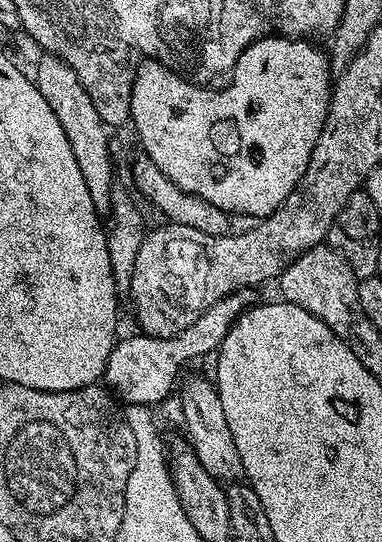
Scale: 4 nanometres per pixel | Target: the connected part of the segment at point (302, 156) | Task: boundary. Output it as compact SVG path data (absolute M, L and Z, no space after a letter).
M267 35L265 39L257 39L248 49L244 49L242 56L238 58L232 74L229 76L230 95L226 91L210 91L209 86L199 85L181 75L177 71L171 71L162 63L157 63L154 59L146 59L139 62L134 69L134 85L132 87L132 109L130 110L130 123L134 131L138 134L138 139L142 142L145 158L151 159L180 189L216 205L220 210L229 213L231 216L251 215L254 221L261 221L267 215L271 215L276 209L284 205L284 201L296 189L296 185L304 177L304 173L310 167L312 149L316 149L316 141L322 136L322 130L328 117L330 108L330 97L332 94L332 72L330 61L325 50L322 51L308 39L288 39L284 35Z

